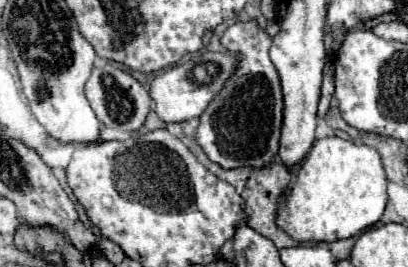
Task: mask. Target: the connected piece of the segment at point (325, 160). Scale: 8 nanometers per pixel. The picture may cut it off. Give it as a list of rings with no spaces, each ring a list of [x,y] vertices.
[[[339,137],[317,139],[297,171],[297,181],[279,211],[277,225],[295,241],[347,239],[375,225],[387,205],[387,175],[381,155],[363,143]]]

